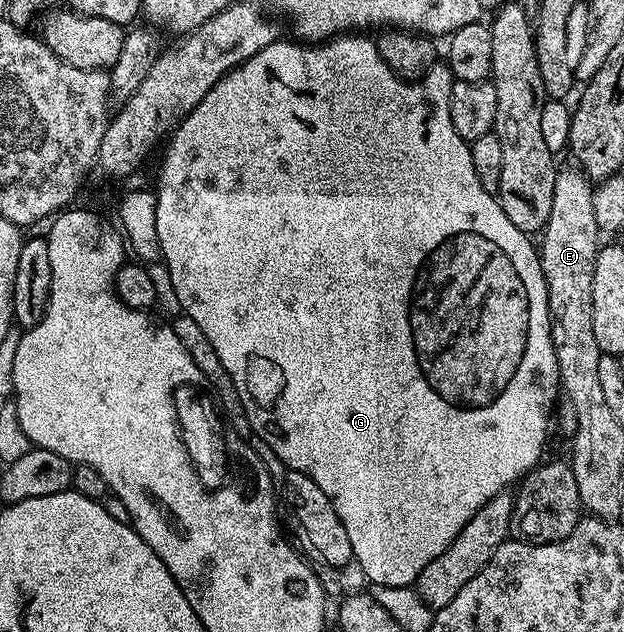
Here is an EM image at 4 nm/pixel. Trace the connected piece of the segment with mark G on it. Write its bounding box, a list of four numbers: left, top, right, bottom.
[154,33,562,587]

